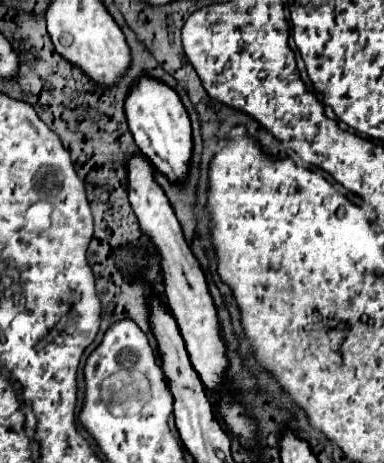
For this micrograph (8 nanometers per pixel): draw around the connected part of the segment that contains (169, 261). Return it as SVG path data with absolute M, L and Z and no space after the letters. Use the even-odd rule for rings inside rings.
M137 152L137 156L129 156L127 162L129 168L129 202L131 208L139 220L141 232L145 236L149 236L149 240L153 242L157 254L159 254L159 262L161 262L161 274L163 274L163 286L165 286L165 296L169 302L169 308L179 324L181 336L185 340L189 358L193 368L197 370L199 378L203 380L205 388L219 392L221 390L221 378L223 378L223 370L227 366L225 360L225 346L223 340L219 338L219 322L217 322L217 312L211 300L211 294L207 290L207 282L203 276L203 270L199 268L197 260L193 254L181 254L181 252L189 252L189 246L183 238L181 232L181 224L175 218L175 212L163 192L163 188L155 182L153 178L153 166L151 162Z

